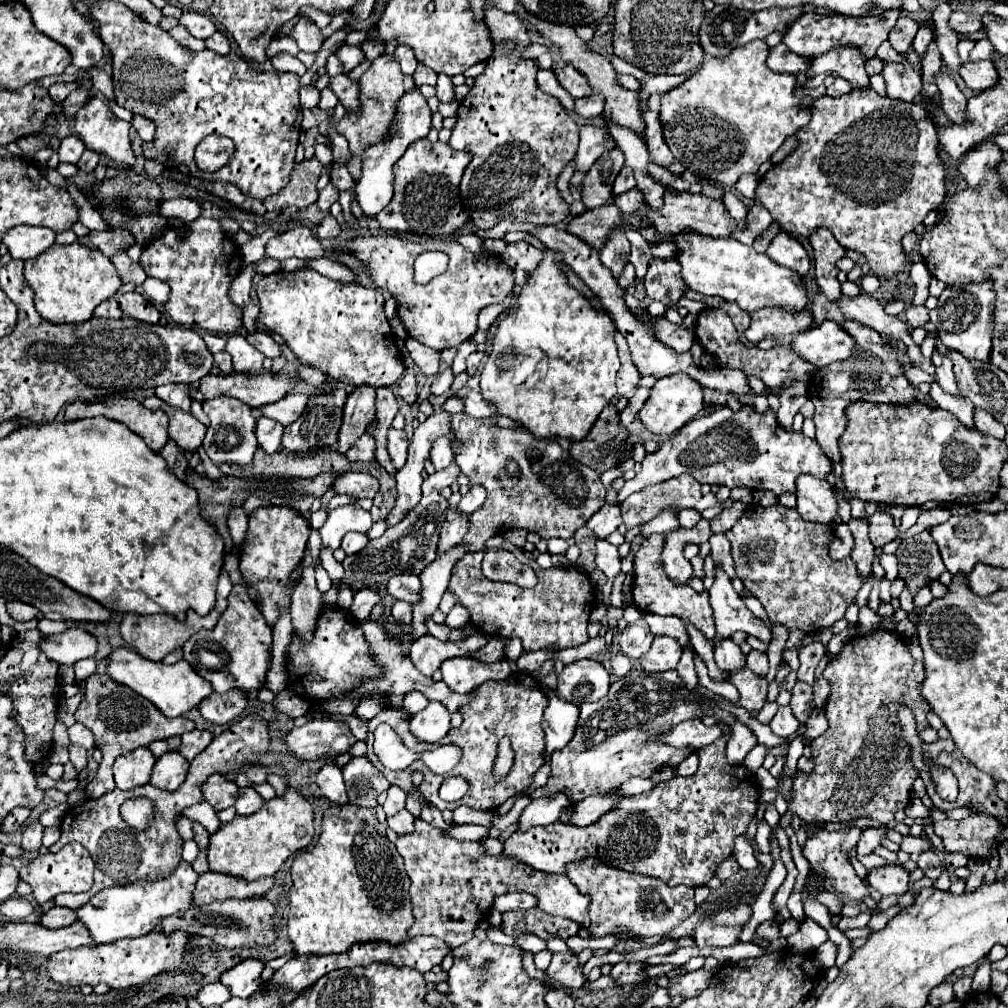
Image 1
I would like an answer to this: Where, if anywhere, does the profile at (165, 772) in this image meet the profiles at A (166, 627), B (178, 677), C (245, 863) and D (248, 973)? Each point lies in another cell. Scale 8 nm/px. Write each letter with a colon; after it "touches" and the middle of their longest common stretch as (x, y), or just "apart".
A: apart
B: apart
C: apart
D: apart

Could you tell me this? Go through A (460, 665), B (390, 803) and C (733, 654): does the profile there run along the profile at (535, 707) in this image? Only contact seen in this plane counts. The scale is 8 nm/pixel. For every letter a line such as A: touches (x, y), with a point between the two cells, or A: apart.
A: touches (494, 679)
B: touches (399, 787)
C: apart

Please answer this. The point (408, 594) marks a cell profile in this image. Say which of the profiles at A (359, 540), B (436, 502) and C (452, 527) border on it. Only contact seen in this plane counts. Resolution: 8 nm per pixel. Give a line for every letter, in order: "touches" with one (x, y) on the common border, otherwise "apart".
A: apart
B: touches (400, 573)
C: apart

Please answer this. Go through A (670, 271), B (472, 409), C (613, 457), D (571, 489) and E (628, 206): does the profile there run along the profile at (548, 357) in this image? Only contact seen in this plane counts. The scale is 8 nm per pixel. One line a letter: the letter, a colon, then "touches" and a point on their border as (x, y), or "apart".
A: apart
B: touches (488, 403)
C: touches (592, 427)
D: touches (534, 436)
E: apart

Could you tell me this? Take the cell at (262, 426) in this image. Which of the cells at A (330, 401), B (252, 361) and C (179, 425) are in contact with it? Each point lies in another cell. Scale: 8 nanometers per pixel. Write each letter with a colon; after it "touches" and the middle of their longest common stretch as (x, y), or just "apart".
A: touches (281, 438)
B: apart
C: apart

